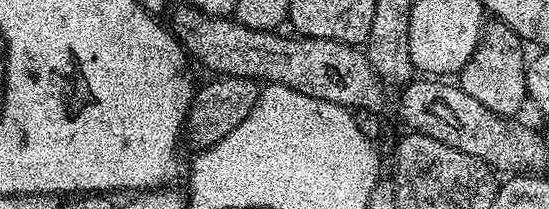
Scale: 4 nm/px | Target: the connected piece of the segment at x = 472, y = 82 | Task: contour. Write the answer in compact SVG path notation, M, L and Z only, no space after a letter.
M491 19L483 27L482 37L476 46L473 58L465 64L461 72L457 73L456 83L464 90L464 94L472 94L476 102L488 106L498 116L507 118L517 117L518 111L528 104L526 90L526 70L528 55L524 49L524 42L508 25L501 20Z

